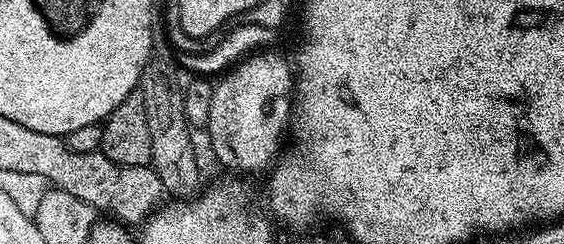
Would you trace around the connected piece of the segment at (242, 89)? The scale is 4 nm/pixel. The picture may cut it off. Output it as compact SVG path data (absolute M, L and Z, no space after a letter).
M266 48L261 52L251 53L249 56L242 58L237 64L231 66L213 83L214 91L212 92L212 108L208 112L208 124L204 127L205 133L210 133L210 142L214 145L214 154L218 157L218 162L222 166L227 166L230 170L239 170L242 174L258 174L269 171L275 165L276 159L279 157L280 149L278 150L278 141L282 138L282 133L288 130L288 121L291 119L292 110L288 105L288 99L291 97L292 89L296 84L296 76L292 71L292 62L285 58L282 54L277 54L277 49Z

